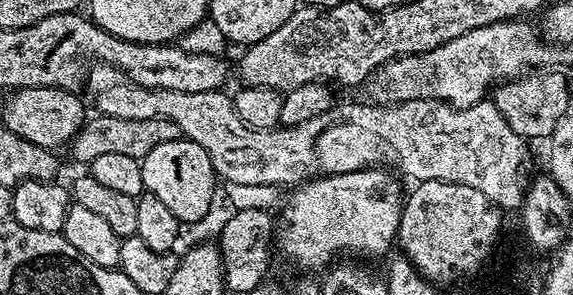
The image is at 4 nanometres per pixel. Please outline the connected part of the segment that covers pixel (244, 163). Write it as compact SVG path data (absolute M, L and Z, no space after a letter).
M124 78L103 86L107 87L99 91L98 114L125 117L133 121L173 121L182 138L192 139L197 145L201 145L201 149L205 149L205 153L209 153L209 161L213 161L216 176L222 182L224 179L225 182L236 183L239 187L283 187L286 183L298 185L321 175L340 175L366 167L386 165L400 176L408 175L411 181L445 181L453 185L473 185L473 189L481 189L481 193L485 193L491 203L507 212L514 207L515 210L522 208L529 176L532 174L531 167L527 164L531 159L531 151L527 148L530 147L528 140L509 129L509 123L505 121L505 117L501 117L497 105L490 98L483 99L477 105L469 105L469 109L450 107L447 103L434 99L414 99L394 105L376 105L371 101L339 101L327 112L312 117L303 124L292 127L280 125L269 131L259 131L241 121L234 98L230 94L226 95L226 90L223 89L209 93L181 93L177 89L142 87Z

